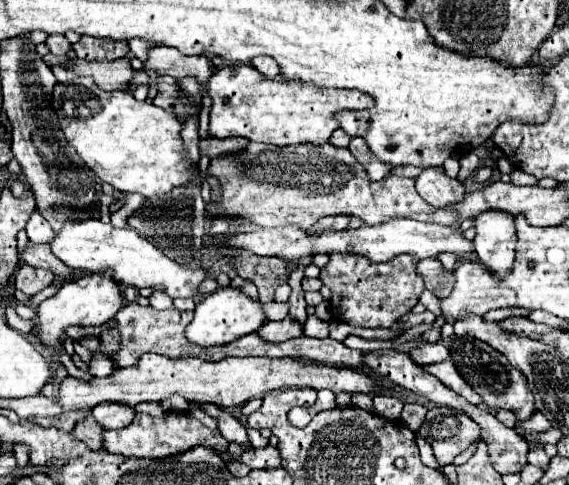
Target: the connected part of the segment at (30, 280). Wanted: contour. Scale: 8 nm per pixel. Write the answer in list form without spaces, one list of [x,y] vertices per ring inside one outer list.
[[[24,265],[16,275],[16,289],[20,289],[26,295],[36,295],[38,291],[46,289],[52,283],[54,283],[54,275],[50,275],[50,271],[30,265]]]

